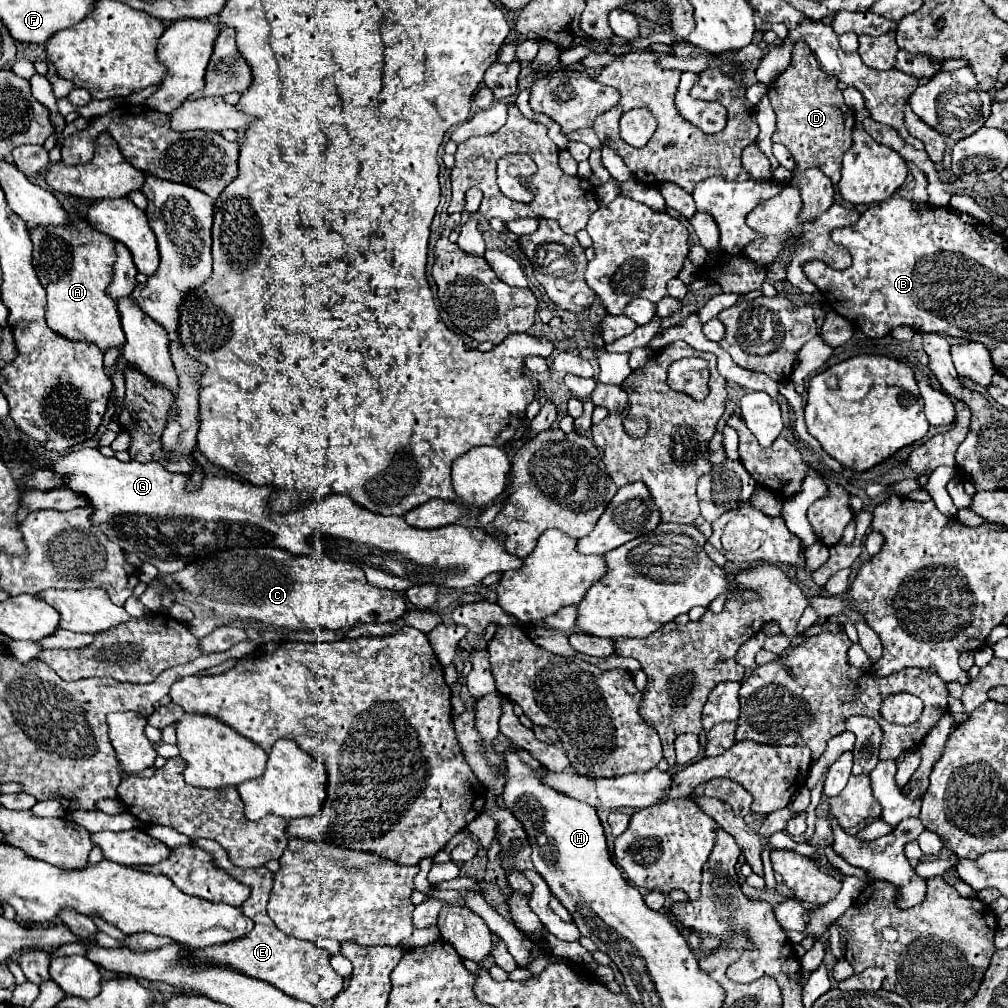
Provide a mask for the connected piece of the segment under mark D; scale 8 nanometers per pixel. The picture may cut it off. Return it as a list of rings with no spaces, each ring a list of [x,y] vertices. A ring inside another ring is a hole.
[[[797,42],[789,68],[769,86],[767,94],[777,114],[777,130],[773,134],[773,142],[787,146],[795,160],[793,172],[819,168],[825,176],[831,178],[833,184],[839,182],[841,156],[853,144],[851,132],[855,126],[855,112],[845,106],[837,84],[837,78],[821,72],[811,50],[803,42]]]

